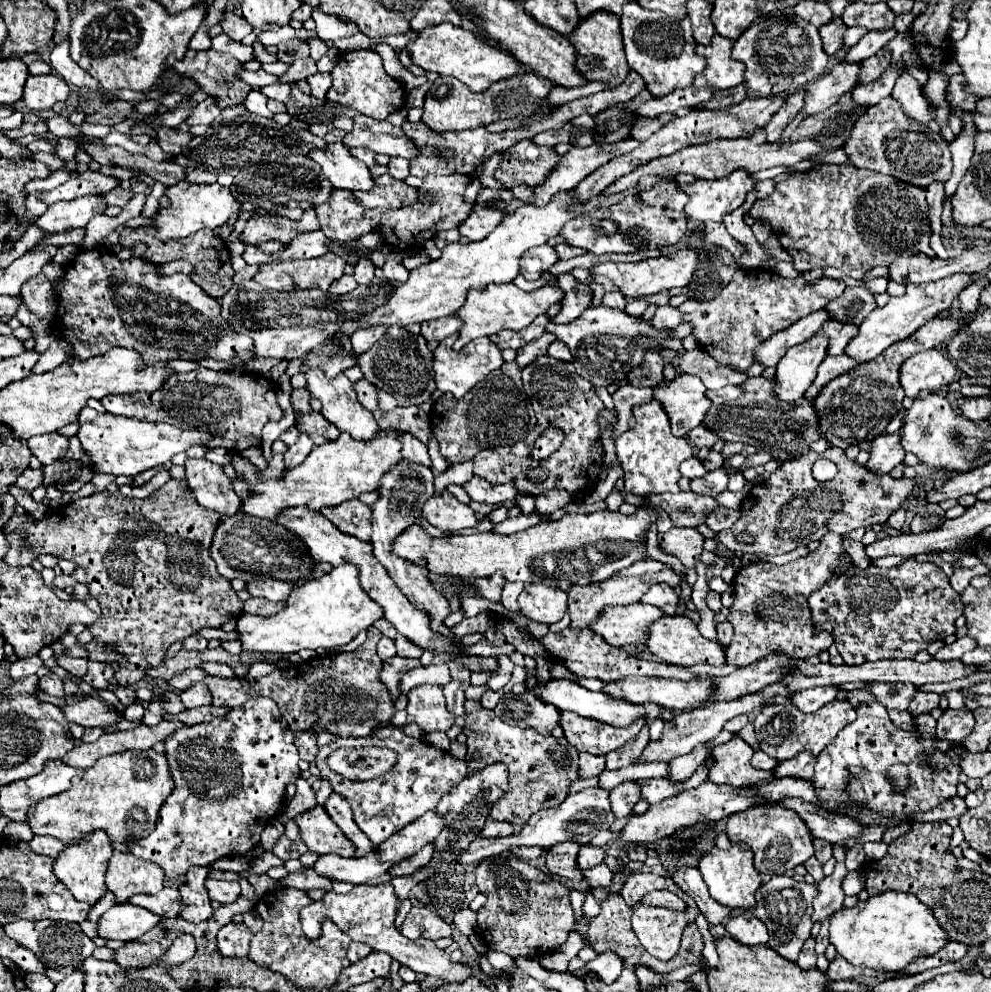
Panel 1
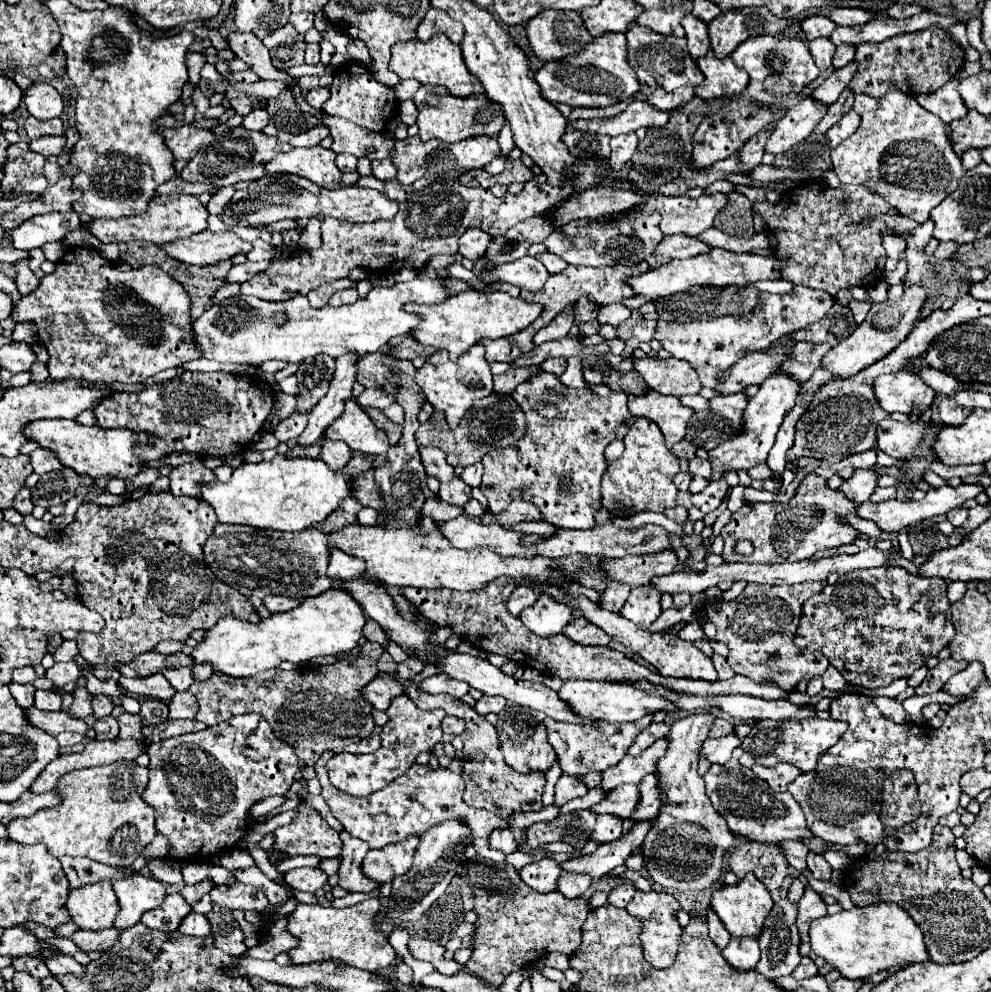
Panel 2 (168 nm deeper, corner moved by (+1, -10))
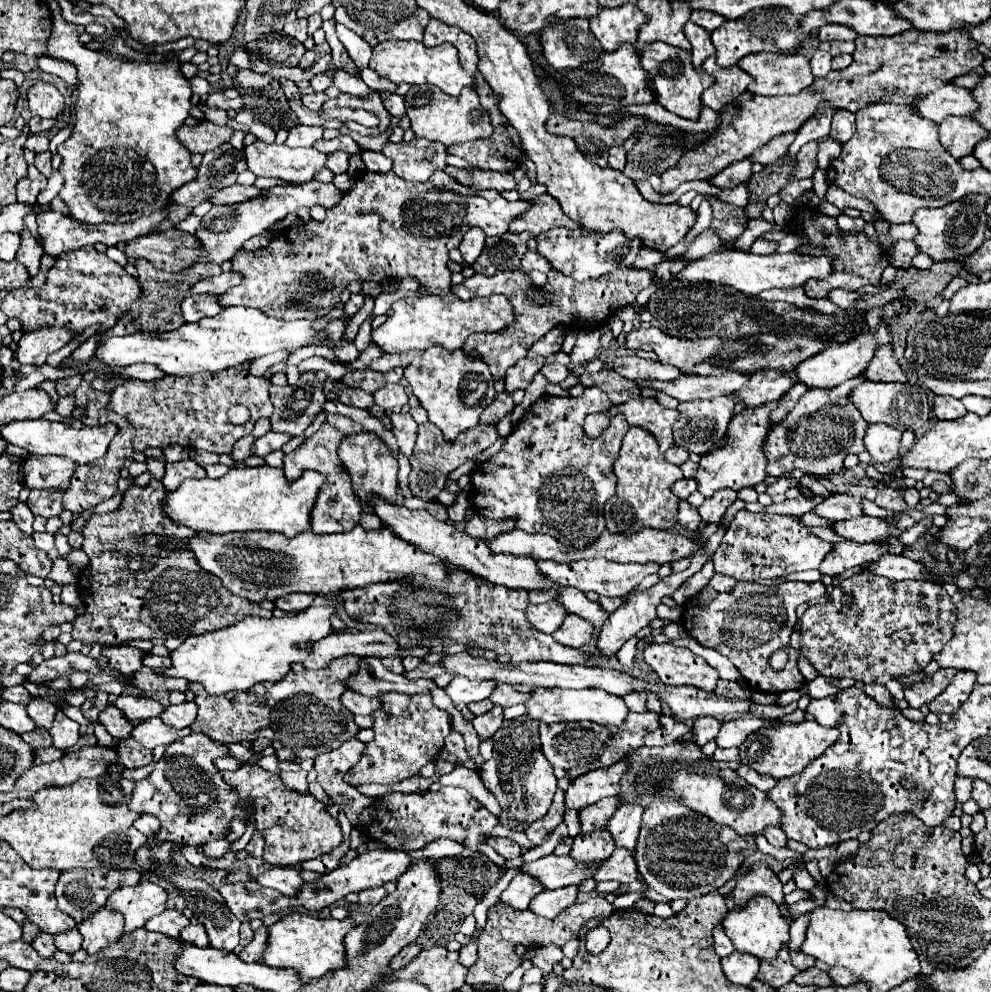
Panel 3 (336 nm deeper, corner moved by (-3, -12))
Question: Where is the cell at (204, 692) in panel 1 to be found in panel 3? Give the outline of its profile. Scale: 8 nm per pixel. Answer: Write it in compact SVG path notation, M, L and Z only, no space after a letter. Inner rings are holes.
M185 701L181 705L169 705L163 713L161 713L161 719L165 725L171 725L175 729L183 729L183 727L189 727L193 723L197 715L197 705L191 701Z

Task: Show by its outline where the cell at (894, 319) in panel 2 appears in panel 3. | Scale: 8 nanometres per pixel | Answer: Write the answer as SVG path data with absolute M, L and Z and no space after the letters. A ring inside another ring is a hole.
M881 319L881 323L879 323L879 327L877 327L875 333L867 331L867 333L861 333L861 335L857 335L857 337L845 341L845 343L833 343L825 351L821 351L821 353L805 359L797 367L797 377L807 387L819 387L819 389L837 387L843 381L861 375L865 371L865 367L869 365L869 359L873 359L873 351L877 351L877 347L881 347L881 343L887 343L887 345L893 343L893 339L891 339L891 325L885 319Z

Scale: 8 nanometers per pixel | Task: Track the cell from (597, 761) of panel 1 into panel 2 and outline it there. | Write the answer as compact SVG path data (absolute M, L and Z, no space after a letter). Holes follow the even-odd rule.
M561 775L561 779L555 785L555 807L565 805L567 801L575 799L575 797L583 797L587 793L587 787L577 779L577 777L565 777Z

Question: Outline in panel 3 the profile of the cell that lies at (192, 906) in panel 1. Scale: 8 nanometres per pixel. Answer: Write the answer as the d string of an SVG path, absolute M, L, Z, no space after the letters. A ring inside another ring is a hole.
M191 917L189 927L185 927L185 931L181 931L179 937L183 941L187 941L187 943L197 945L197 947L209 947L209 939L205 935L205 927L201 927L201 923L199 923L197 917Z

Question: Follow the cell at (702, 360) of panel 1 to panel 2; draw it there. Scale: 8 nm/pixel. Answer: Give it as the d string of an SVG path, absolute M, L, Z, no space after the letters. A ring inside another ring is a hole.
M643 357L633 359L633 371L637 371L653 391L663 395L697 395L697 391L701 389L697 373L687 361L661 361L655 357Z

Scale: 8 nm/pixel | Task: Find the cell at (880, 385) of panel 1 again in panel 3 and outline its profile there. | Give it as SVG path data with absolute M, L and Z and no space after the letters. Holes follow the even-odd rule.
M859 375L857 379L845 381L831 391L817 391L809 389L799 403L791 409L791 413L785 417L785 423L775 423L767 443L765 443L765 455L769 459L767 473L771 477L779 477L781 473L791 473L795 469L811 471L817 475L833 475L839 469L843 469L843 459L849 453L863 453L863 437L867 431L865 419L859 415L857 407L849 403L849 391L857 383L865 383L867 379Z

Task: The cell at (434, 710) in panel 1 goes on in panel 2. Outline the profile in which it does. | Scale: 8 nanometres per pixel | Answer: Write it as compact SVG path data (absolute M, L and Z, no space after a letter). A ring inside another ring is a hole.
M397 695L385 713L387 713L389 721L383 725L379 751L369 753L369 755L339 753L329 759L329 763L327 763L329 779L337 789L341 789L349 795L367 797L369 793L375 793L375 791L387 787L393 779L397 779L401 773L405 773L415 763L419 753L423 753L423 751L431 753L443 735L441 721L447 713L445 711L421 711L405 695Z

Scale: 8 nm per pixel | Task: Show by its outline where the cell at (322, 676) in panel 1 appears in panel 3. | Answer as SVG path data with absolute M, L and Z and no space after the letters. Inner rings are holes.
M345 655L335 659L327 669L303 669L301 673L289 671L277 683L257 683L257 687L251 687L249 691L233 691L233 695L209 695L201 685L189 683L189 691L193 691L195 703L199 705L199 713L191 723L191 729L221 743L265 737L291 749L297 759L317 759L317 755L355 739L361 729L353 721L351 711L341 705L341 695L347 691L345 679L349 679L349 675L357 675L359 661L361 659L355 655Z

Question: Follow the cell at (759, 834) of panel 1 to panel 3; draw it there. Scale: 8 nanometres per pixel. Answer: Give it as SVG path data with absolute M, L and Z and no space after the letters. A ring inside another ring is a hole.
M765 863L753 865L745 875L741 875L741 879L737 879L733 889L737 907L745 905L753 895L767 895L775 903L783 903L783 883L779 881L779 875Z

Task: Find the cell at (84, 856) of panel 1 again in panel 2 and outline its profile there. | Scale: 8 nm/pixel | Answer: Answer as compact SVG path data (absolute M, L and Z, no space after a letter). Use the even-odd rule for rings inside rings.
M101 881L97 885L85 885L73 889L67 899L67 909L71 921L83 931L99 931L113 925L119 905L111 889L111 881Z

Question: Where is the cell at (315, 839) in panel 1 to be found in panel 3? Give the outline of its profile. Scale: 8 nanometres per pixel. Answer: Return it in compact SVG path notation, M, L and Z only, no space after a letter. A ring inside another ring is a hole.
M251 759L237 771L223 771L229 785L241 795L241 805L251 797L255 799L255 827L265 835L263 859L275 867L293 867L307 859L315 859L323 853L331 853L343 843L343 833L335 817L329 815L327 807L309 793L289 791L277 773L265 771Z

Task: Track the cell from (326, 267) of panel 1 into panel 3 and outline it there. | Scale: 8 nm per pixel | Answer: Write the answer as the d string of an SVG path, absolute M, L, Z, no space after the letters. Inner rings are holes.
M365 171L359 179L355 179L353 187L343 195L341 203L333 209L327 211L327 217L323 223L315 223L313 219L309 223L305 223L303 227L299 229L287 229L283 233L279 233L277 237L271 239L271 243L263 249L257 249L257 251L239 251L231 261L233 261L233 271L241 271L245 275L243 283L239 287L233 287L229 291L225 291L221 295L221 305L223 307L229 307L229 305L245 305L245 307L255 307L255 309L261 309L263 313L269 313L269 315L275 315L275 317L281 317L281 319L301 319L301 317L319 317L319 315L327 315L335 305L337 305L337 299L339 295L345 291L345 285L353 279L359 279L359 281L375 281L375 283L385 283L385 281L391 281L391 279L403 279L403 277L415 277L421 281L421 285L429 287L429 291L433 295L445 295L449 293L451 289L451 271L447 269L447 261L449 261L449 251L453 247L459 247L463 235L467 233L467 229L471 227L481 227L487 235L503 235L507 233L509 229L509 223L511 219L517 219L519 215L523 215L525 211L529 211L529 207L533 205L533 201L525 201L525 199L517 199L517 201L507 201L503 195L499 195L497 191L473 191L461 183L457 183L451 175L447 175L445 171L437 171L431 175L429 181L425 183L409 183L409 181L403 181L401 177L393 175L393 171L389 173L373 173L373 171Z

